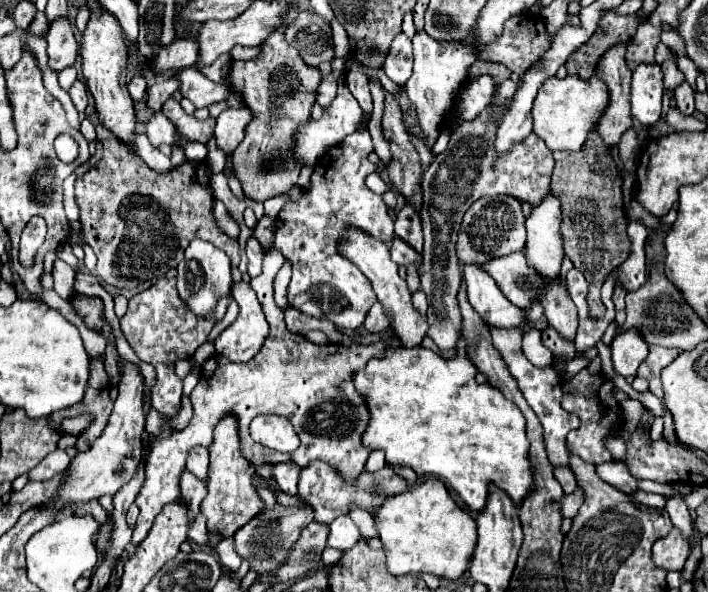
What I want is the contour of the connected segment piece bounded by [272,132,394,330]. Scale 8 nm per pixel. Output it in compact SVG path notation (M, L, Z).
M366 132L352 134L346 142L334 146L314 168L306 194L280 210L282 220L276 222L272 242L272 246L292 264L292 280L288 286L290 306L298 308L302 314L326 318L342 330L360 328L366 312L376 300L368 278L336 250L336 242L344 234L342 226L354 224L384 242L390 242L390 234L394 234L394 220L388 216L388 206L382 196L374 194L364 184L364 178L376 170L368 160L372 150L372 140Z

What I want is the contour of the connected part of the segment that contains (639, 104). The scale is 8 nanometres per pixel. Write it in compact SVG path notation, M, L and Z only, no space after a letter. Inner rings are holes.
M656 62L638 64L632 72L632 90L630 90L632 116L646 126L652 126L662 114L662 92L664 78L660 66Z

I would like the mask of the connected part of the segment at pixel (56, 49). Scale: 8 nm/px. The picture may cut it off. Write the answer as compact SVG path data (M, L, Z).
M60 16L52 22L50 30L46 32L48 40L48 62L50 68L60 72L66 66L72 66L78 56L78 42L70 24L68 16Z

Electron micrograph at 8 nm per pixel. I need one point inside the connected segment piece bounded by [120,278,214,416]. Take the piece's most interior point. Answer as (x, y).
(159, 327)

